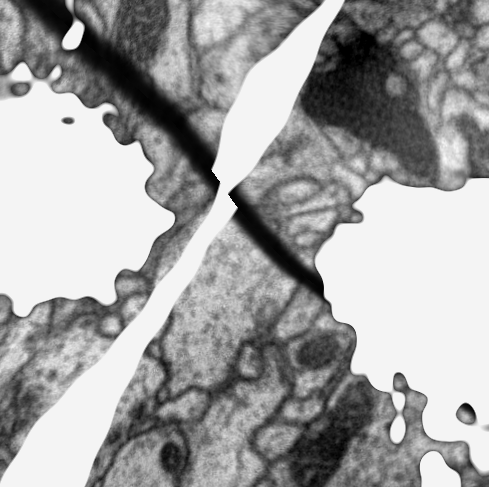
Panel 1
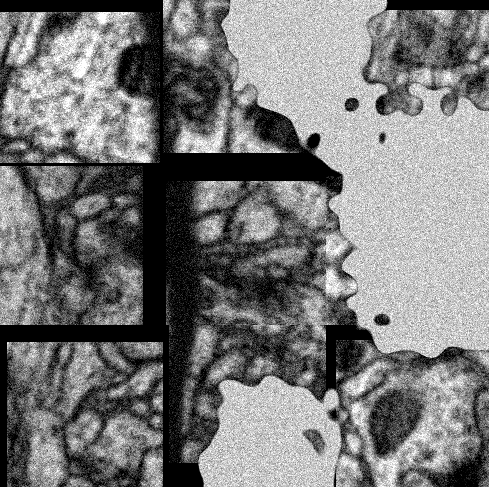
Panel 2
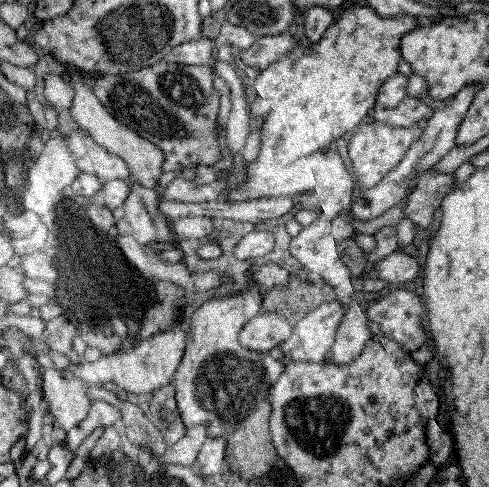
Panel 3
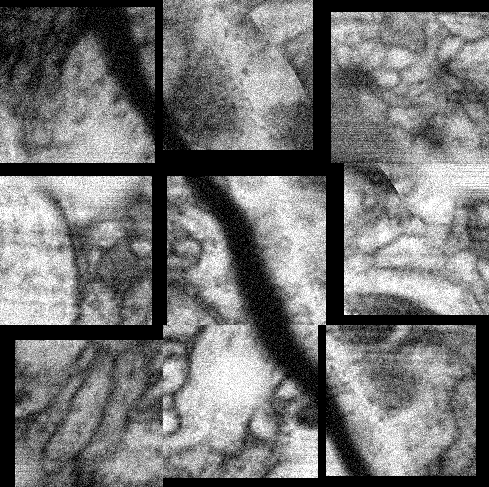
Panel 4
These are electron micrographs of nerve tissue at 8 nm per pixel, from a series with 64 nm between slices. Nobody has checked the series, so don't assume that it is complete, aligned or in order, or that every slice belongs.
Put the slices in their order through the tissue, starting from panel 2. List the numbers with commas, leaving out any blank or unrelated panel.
2, 4, 3, 1

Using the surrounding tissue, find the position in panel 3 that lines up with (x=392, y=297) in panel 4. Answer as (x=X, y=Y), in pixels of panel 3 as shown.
(x=129, y=126)

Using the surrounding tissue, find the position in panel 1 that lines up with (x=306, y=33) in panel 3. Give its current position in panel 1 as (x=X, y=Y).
(x=259, y=351)

